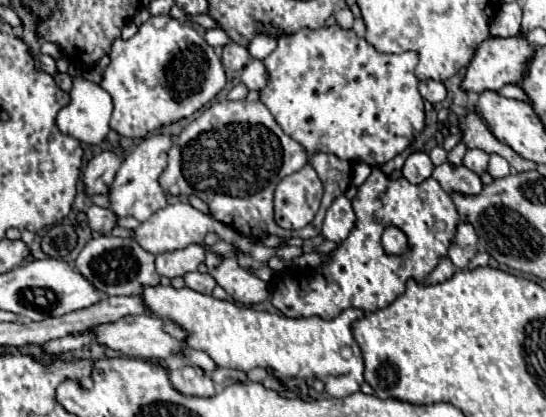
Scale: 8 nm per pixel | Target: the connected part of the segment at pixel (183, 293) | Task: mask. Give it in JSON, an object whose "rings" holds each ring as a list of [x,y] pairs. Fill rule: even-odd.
{"rings":[[[171,285],[145,287],[141,301],[149,315],[177,323],[185,329],[185,345],[205,351],[219,367],[249,371],[253,367],[267,367],[281,377],[319,379],[331,397],[345,397],[361,389],[363,361],[357,341],[351,333],[351,323],[363,317],[361,309],[345,309],[335,319],[327,321],[317,315],[291,319],[285,315],[257,311],[233,301],[215,299],[197,293],[189,287],[175,289]]]}

